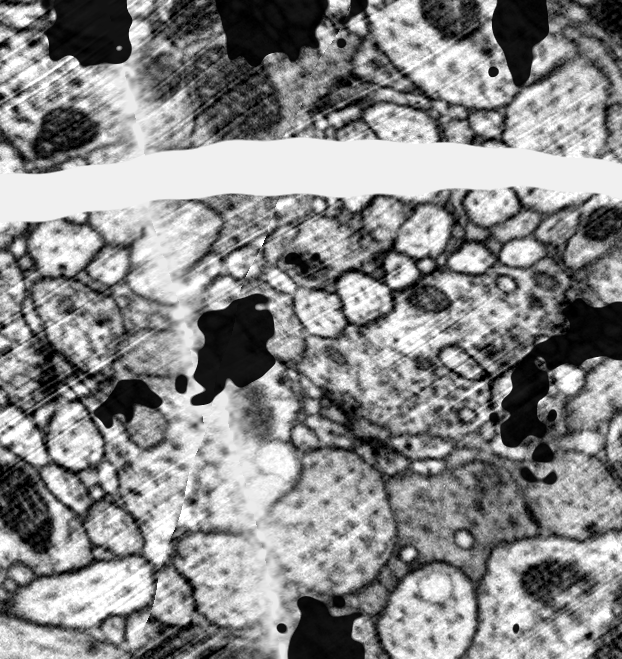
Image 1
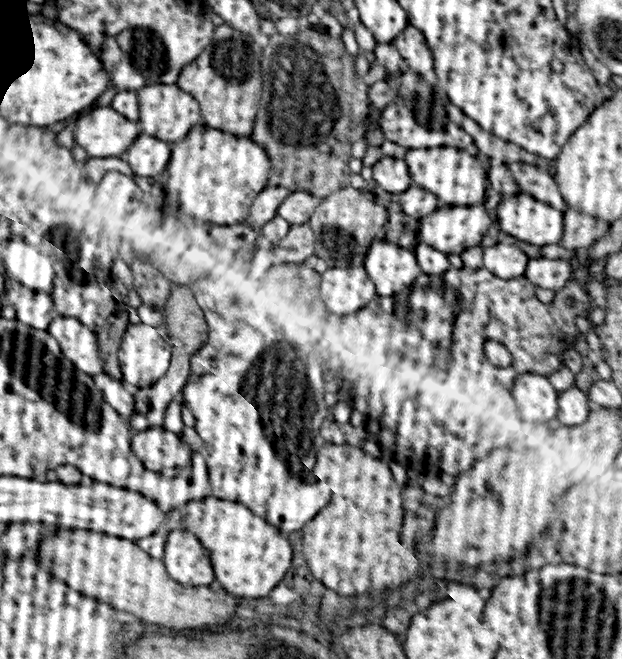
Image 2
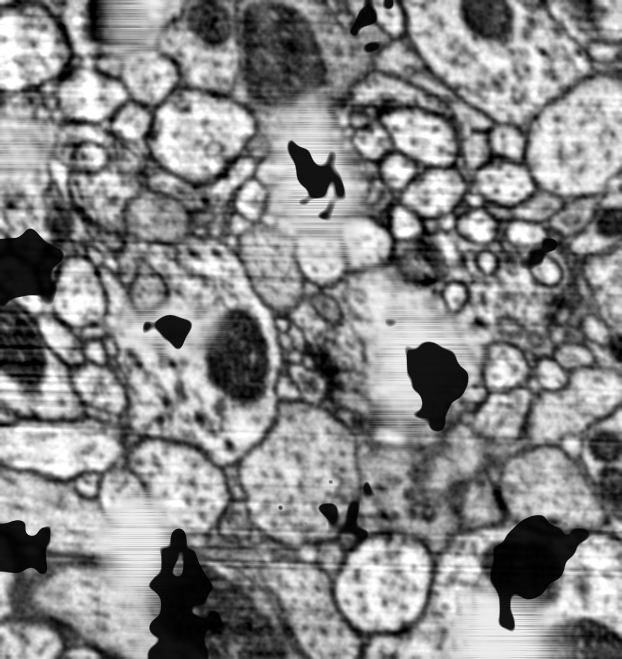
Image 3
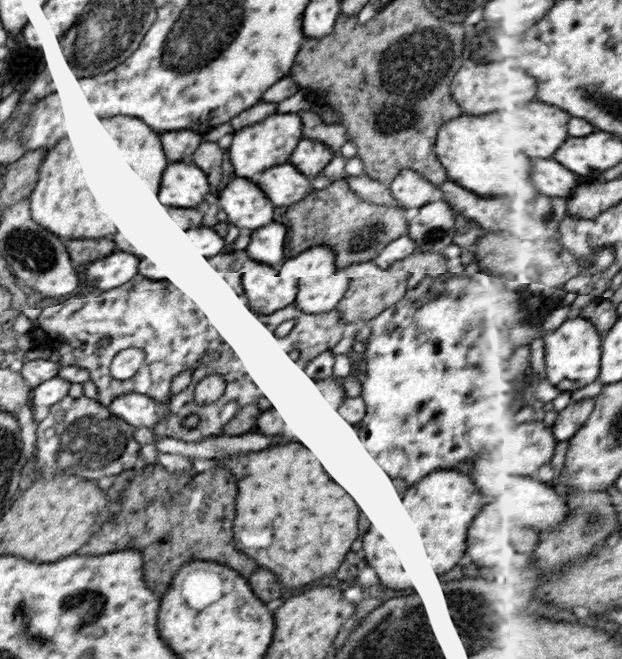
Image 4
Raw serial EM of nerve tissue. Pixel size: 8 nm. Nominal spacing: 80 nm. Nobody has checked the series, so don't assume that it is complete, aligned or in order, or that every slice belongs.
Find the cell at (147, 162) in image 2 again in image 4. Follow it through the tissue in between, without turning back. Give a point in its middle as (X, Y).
(554, 182)

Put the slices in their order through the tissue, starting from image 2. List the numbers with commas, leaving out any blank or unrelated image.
2, 3, 1, 4

